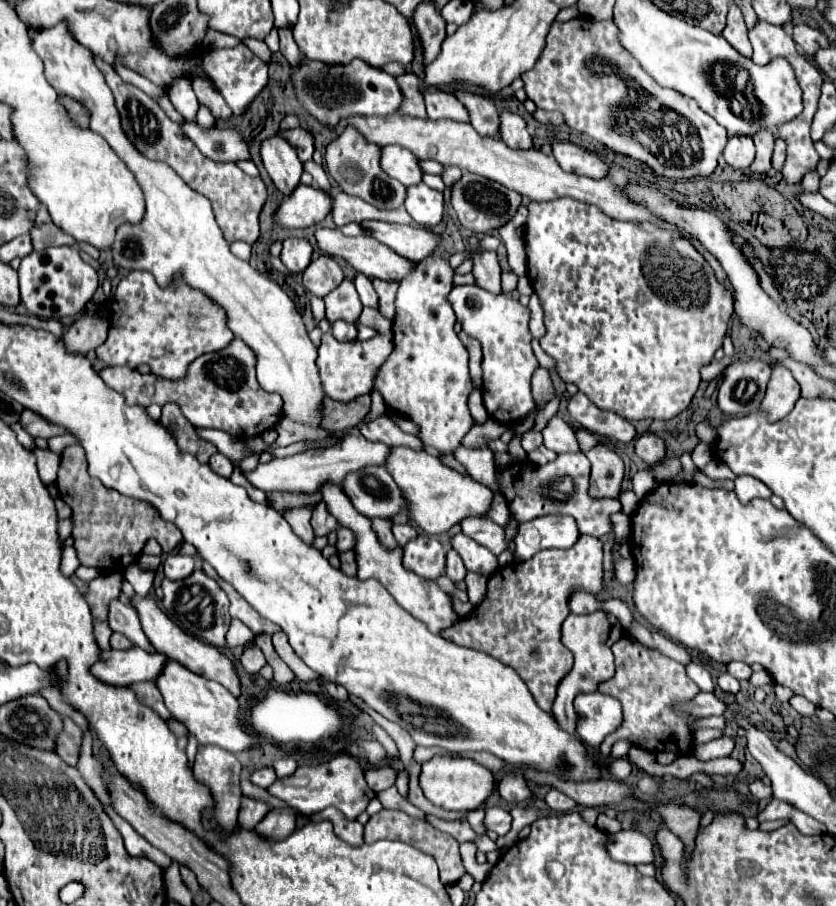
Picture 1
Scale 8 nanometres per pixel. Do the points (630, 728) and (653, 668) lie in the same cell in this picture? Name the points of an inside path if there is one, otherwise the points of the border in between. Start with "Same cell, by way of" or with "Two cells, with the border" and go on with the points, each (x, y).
Same cell, by way of (652, 709)

